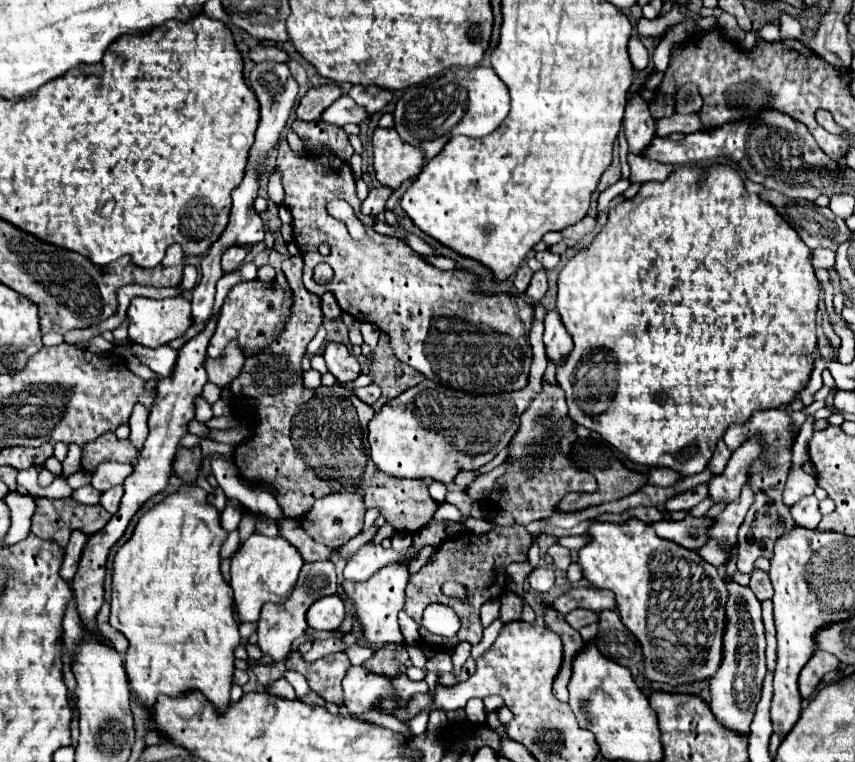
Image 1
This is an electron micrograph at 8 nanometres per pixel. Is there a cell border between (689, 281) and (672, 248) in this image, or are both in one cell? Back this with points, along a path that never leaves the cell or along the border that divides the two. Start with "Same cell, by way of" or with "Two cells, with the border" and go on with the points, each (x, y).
Same cell, by way of (681, 265)

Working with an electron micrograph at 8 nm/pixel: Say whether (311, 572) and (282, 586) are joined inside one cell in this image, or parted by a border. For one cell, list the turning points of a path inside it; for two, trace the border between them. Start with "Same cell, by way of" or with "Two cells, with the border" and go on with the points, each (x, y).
Two cells, with the border (257, 622), (265, 604), (269, 602), (280, 604), (288, 599), (290, 593), (295, 589), (300, 571), (305, 562)

